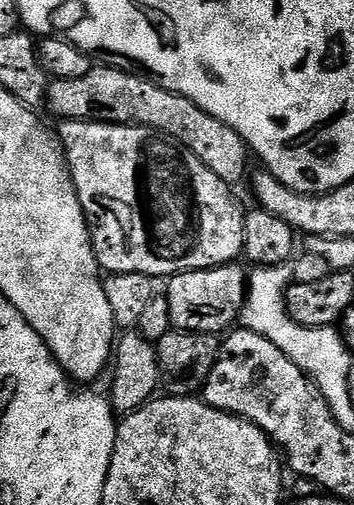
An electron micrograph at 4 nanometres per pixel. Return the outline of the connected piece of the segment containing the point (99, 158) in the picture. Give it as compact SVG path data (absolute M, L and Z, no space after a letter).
M63 120L57 125L56 136L66 157L66 167L73 184L73 191L77 197L77 204L81 214L85 217L85 226L89 229L89 245L93 251L93 259L103 273L106 274L140 274L147 278L162 276L169 278L180 272L195 272L205 268L220 268L223 264L232 264L239 259L242 253L242 217L243 209L238 209L234 201L231 185L223 183L205 168L203 164L195 163L194 169L182 161L183 153L169 139L148 128L138 128L135 124L97 124L87 120Z

